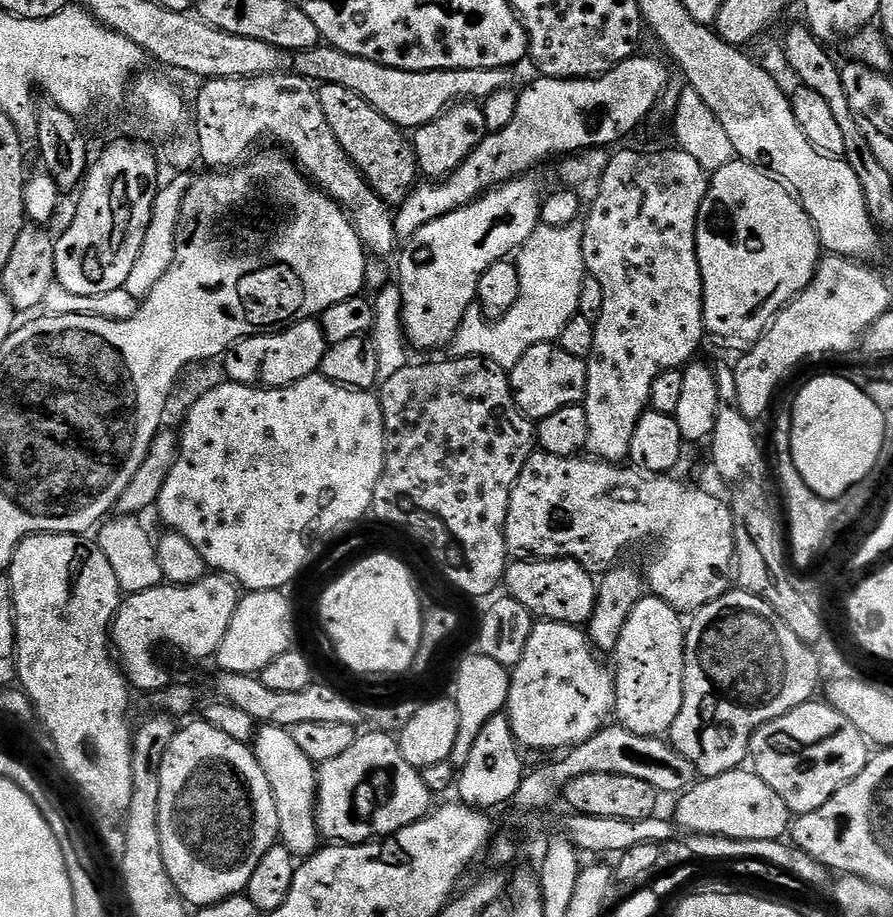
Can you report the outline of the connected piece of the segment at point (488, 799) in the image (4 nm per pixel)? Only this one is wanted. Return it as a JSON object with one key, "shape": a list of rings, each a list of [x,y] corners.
{"shape":[[[506,722],[487,724],[478,734],[474,742],[474,750],[470,750],[470,758],[464,768],[458,772],[459,799],[469,808],[493,810],[503,804],[511,805],[518,794],[518,786],[522,786],[526,775],[524,760],[520,757],[521,745],[516,742],[516,735]]]}

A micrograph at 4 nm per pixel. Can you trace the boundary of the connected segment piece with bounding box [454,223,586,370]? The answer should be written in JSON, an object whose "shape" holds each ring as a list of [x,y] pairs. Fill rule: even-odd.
{"shape":[[[579,223],[563,224],[561,228],[545,228],[543,226],[537,227],[534,234],[530,234],[530,238],[527,242],[520,247],[518,255],[515,257],[514,263],[518,274],[520,275],[520,297],[518,302],[514,302],[514,306],[511,308],[501,320],[490,320],[483,312],[479,310],[470,310],[464,316],[464,320],[460,324],[459,330],[456,331],[456,338],[454,341],[454,350],[456,356],[481,356],[487,360],[493,360],[498,362],[498,366],[502,366],[506,370],[511,370],[518,362],[518,358],[522,358],[522,354],[526,354],[526,350],[530,350],[530,346],[535,344],[551,344],[559,341],[562,329],[565,328],[566,322],[570,322],[570,318],[574,318],[578,314],[578,294],[582,294],[582,282],[586,275],[586,269],[584,267],[584,255],[582,254],[582,238],[584,237],[584,229]]]}

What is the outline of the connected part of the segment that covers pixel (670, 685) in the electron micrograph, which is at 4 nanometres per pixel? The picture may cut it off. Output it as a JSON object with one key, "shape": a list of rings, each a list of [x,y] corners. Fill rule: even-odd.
{"shape":[[[645,594],[638,606],[630,610],[630,618],[626,618],[626,626],[622,626],[614,651],[614,720],[619,727],[643,736],[663,737],[671,733],[684,697],[686,624],[680,620],[683,620],[681,613],[651,594]]]}

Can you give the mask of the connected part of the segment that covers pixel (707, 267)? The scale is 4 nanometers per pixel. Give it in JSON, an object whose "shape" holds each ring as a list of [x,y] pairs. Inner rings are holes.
{"shape":[[[739,158],[722,166],[722,170],[711,173],[708,189],[698,210],[696,249],[704,287],[707,335],[717,336],[736,354],[757,344],[781,308],[788,307],[788,303],[812,281],[816,266],[822,259],[816,227],[795,195],[763,167],[747,164]]]}

